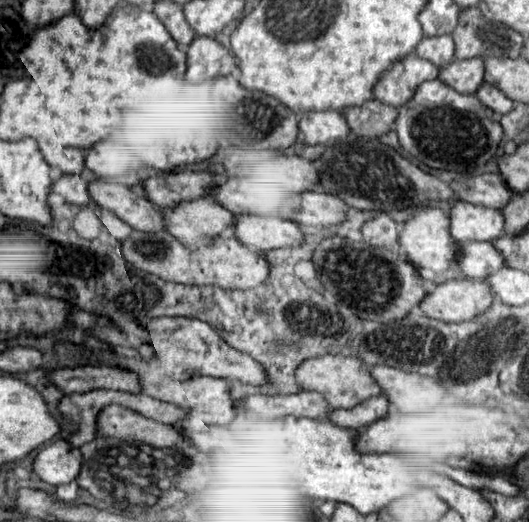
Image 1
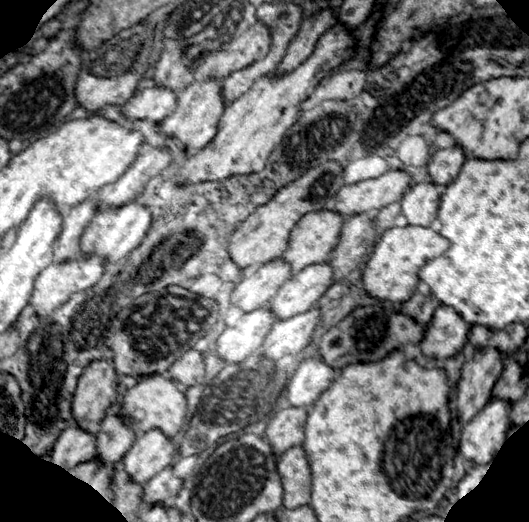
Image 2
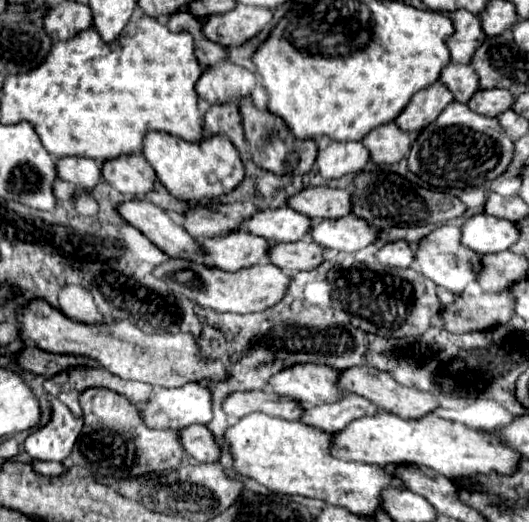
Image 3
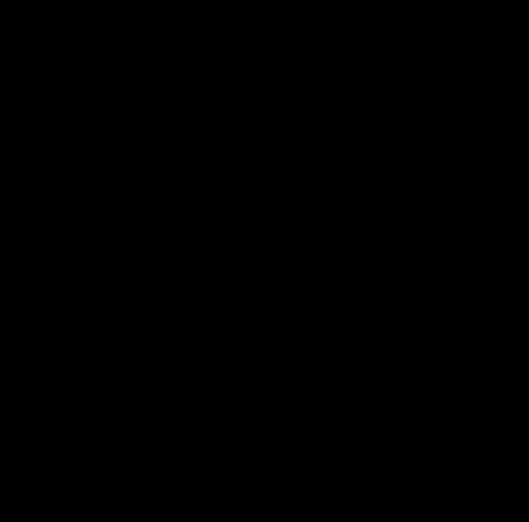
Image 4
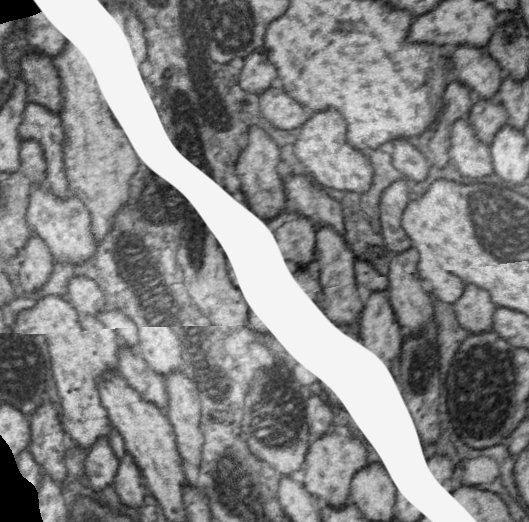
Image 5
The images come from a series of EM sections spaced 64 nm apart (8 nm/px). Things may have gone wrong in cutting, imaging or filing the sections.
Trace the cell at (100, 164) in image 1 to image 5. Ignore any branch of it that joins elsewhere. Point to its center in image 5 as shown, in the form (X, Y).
(280, 112)

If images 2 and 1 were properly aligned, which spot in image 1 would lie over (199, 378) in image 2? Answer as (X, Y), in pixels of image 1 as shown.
(390, 222)

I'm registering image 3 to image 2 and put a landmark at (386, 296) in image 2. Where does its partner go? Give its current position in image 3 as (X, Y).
(229, 152)

